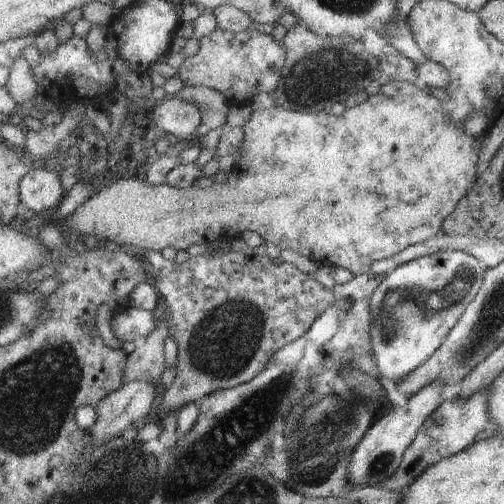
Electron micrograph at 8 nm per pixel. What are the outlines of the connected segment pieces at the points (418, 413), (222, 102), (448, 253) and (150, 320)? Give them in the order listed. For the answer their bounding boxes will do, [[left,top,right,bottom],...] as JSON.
[[347,380,446,487],[179,85,231,139],[370,250,487,387],[110,307,155,342]]

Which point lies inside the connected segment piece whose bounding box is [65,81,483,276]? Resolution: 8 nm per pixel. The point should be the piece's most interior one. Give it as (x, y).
(350, 190)

